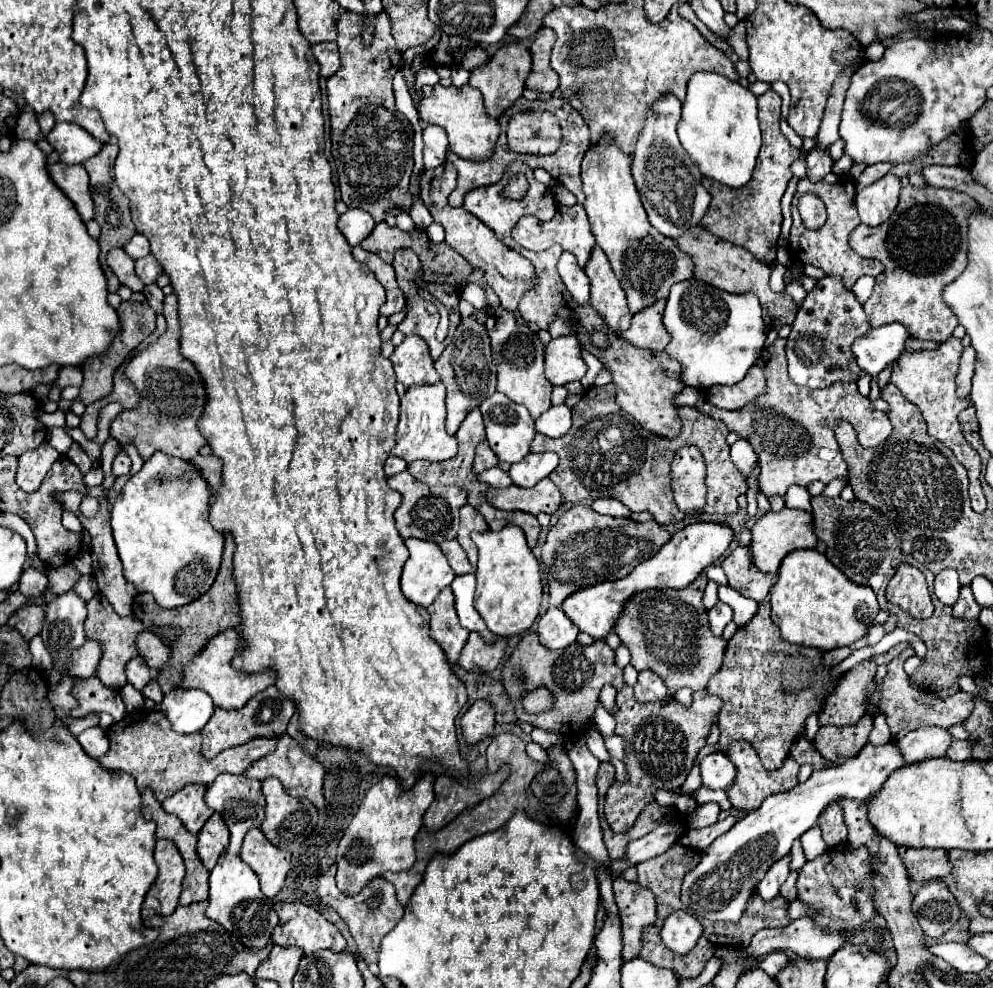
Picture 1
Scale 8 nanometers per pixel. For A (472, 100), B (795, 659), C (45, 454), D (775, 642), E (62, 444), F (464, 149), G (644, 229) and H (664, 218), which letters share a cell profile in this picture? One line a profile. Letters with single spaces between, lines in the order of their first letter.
A F
B D
C
E
G
H

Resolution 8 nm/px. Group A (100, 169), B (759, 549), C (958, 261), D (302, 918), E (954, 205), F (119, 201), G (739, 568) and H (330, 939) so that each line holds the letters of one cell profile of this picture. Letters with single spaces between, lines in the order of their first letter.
A F
B
C E
D H
G

